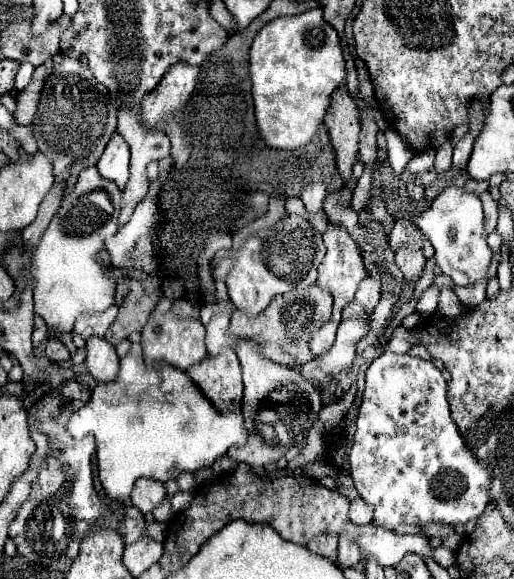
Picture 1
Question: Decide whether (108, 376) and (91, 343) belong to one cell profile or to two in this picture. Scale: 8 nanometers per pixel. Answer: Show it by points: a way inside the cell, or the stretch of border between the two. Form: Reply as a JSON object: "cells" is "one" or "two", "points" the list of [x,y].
{"cells":"one","points":[[101,362]]}

